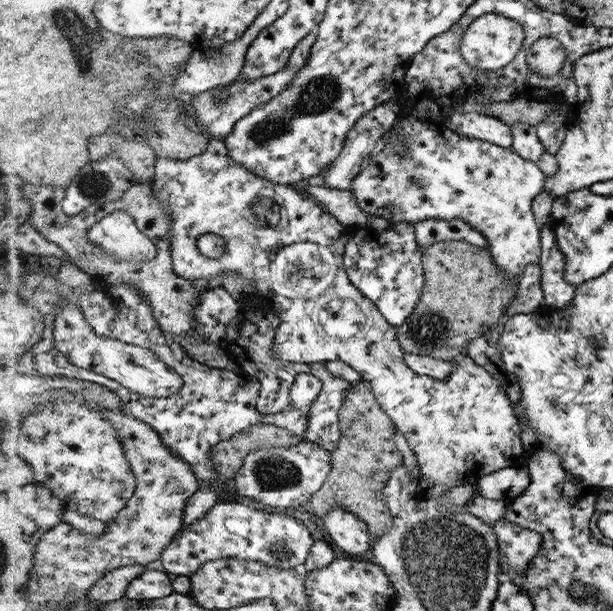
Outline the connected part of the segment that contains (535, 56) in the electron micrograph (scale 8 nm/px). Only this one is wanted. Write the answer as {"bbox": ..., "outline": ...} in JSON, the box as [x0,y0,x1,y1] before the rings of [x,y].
{"bbox":[526,38,565,78],"outline":[[[540,38],[527,49],[526,60],[534,73],[549,78],[563,66],[565,49],[557,42]]]}

